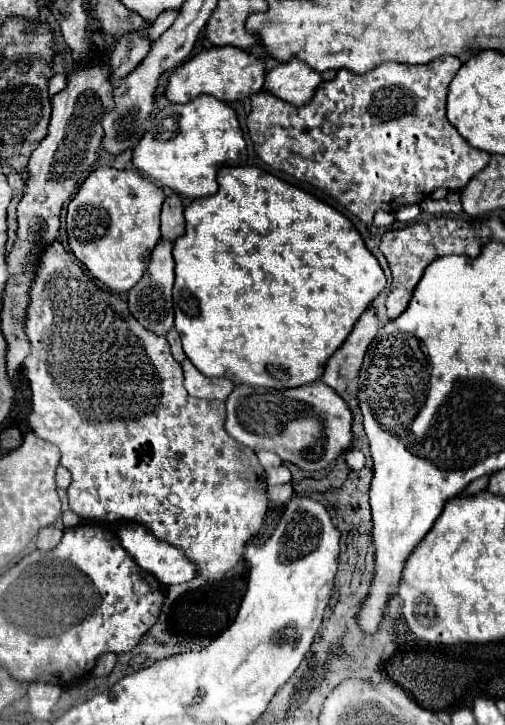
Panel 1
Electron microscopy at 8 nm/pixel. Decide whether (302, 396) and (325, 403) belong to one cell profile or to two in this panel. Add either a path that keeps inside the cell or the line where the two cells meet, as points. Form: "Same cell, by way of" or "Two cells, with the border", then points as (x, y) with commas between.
Same cell, by way of (314, 400)

